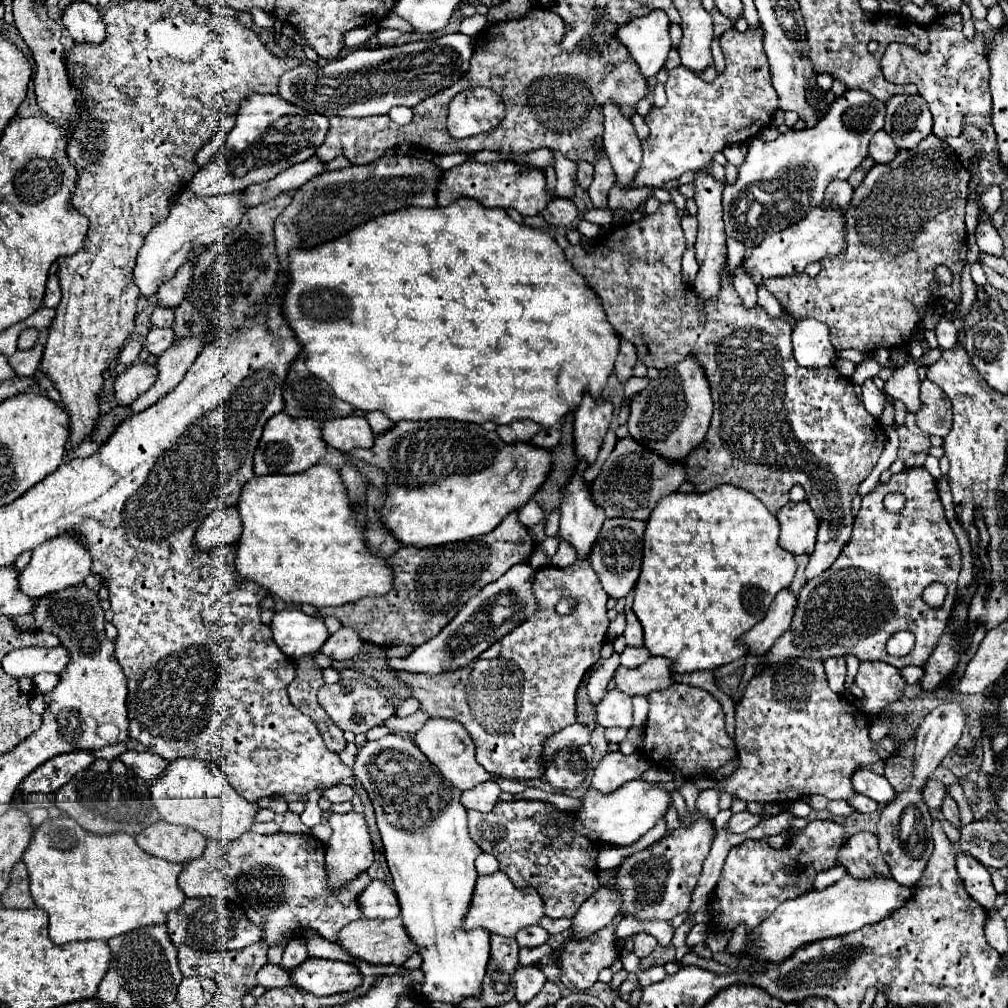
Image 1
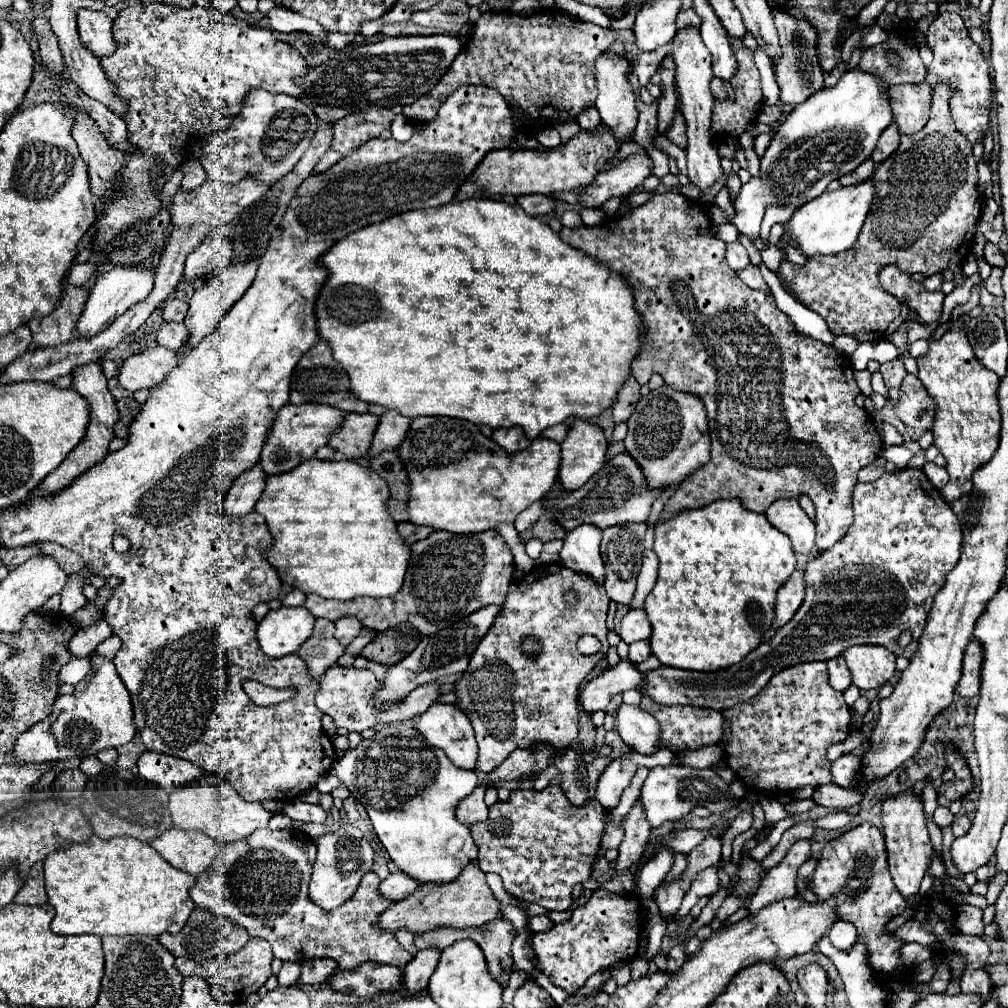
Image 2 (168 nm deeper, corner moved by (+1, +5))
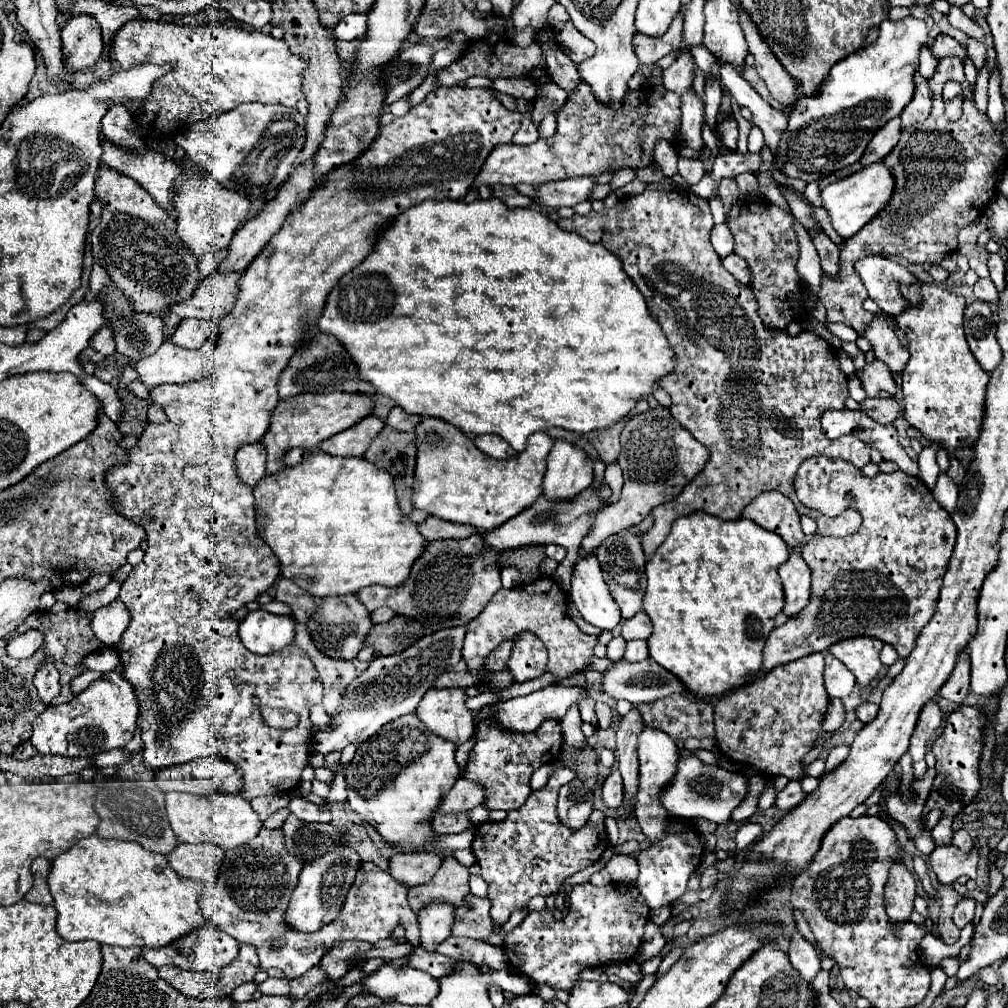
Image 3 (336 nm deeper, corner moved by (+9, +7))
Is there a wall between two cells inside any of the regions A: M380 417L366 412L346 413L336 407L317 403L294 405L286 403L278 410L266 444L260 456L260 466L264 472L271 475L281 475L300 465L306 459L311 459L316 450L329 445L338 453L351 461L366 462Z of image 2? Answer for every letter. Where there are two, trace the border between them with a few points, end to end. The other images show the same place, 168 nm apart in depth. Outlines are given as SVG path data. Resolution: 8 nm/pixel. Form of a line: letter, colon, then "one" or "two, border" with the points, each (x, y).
A: two, border (346, 413), (340, 427), (329, 439), (329, 444)

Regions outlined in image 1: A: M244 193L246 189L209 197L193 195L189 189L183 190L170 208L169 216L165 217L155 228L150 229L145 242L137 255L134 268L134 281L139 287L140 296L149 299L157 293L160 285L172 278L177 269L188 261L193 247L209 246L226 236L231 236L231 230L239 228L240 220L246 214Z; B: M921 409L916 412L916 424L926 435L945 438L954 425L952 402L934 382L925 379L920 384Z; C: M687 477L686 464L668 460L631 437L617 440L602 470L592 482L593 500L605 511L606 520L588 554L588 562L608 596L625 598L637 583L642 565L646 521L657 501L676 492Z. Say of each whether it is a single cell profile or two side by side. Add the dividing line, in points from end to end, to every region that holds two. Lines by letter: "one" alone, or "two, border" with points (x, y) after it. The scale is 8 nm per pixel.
A: one
B: one
C: two, border (606, 517), (632, 517), (645, 521)

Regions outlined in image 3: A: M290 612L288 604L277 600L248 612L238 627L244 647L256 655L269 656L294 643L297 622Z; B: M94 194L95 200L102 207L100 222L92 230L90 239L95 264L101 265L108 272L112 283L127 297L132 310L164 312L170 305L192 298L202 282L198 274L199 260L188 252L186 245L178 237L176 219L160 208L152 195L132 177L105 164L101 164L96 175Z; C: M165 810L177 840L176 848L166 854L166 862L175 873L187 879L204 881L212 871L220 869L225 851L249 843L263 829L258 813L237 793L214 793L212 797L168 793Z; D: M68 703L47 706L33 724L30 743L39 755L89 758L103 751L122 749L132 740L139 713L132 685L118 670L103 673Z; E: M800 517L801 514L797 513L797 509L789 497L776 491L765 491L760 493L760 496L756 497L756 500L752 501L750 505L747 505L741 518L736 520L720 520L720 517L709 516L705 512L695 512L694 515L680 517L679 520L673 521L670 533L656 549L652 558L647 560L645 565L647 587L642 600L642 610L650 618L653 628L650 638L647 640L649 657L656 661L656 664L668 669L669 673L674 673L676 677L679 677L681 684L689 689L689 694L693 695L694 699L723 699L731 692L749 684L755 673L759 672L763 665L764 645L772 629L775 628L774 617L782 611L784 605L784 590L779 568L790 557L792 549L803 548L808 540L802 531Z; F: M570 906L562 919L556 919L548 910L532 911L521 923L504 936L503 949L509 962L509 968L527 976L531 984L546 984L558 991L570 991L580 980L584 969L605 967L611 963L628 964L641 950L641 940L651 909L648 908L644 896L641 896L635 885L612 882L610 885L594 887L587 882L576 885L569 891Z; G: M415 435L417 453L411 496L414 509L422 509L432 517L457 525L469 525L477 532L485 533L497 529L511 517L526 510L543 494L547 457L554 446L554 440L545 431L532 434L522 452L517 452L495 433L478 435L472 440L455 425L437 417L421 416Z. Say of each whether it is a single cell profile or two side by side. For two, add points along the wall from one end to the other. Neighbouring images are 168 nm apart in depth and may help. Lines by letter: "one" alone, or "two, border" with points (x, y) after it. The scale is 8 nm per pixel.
A: two, border (260, 608), (276, 614), (289, 613)
B: one
C: two, border (177, 842), (212, 842), (224, 851)
D: one
E: two, border (741, 517), (744, 516), (753, 520), (761, 527), (774, 532), (790, 550)
F: one
G: two, border (473, 440), (473, 443), (478, 448), (493, 458), (507, 458), (517, 453)

